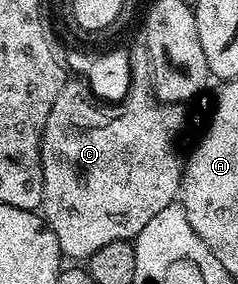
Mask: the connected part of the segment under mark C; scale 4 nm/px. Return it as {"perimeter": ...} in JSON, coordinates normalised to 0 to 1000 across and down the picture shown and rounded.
{"perimeter":[[[580,148],[580,158],[555,169],[546,218],[546,313],[529,338],[492,359],[450,359],[399,342],[357,278],[282,278],[273,303],[252,317],[252,331],[218,373],[218,401],[202,401],[202,430],[176,461],[176,725],[168,746],[197,796],[218,810],[218,824],[235,824],[235,852],[252,866],[265,905],[294,912],[298,901],[311,912],[298,919],[311,923],[357,919],[387,894],[403,894],[403,880],[420,880],[420,866],[454,866],[454,852],[487,852],[492,845],[559,849],[588,824],[588,810],[605,810],[605,796],[622,796],[622,782],[639,782],[639,768],[655,768],[655,754],[672,754],[672,739],[689,739],[689,725],[735,715],[752,701],[765,669],[773,577],[756,549],[748,563],[748,535],[731,525],[739,493],[714,482],[718,384],[676,363],[647,331],[647,250],[630,229],[630,183],[613,173],[609,151]]]}

